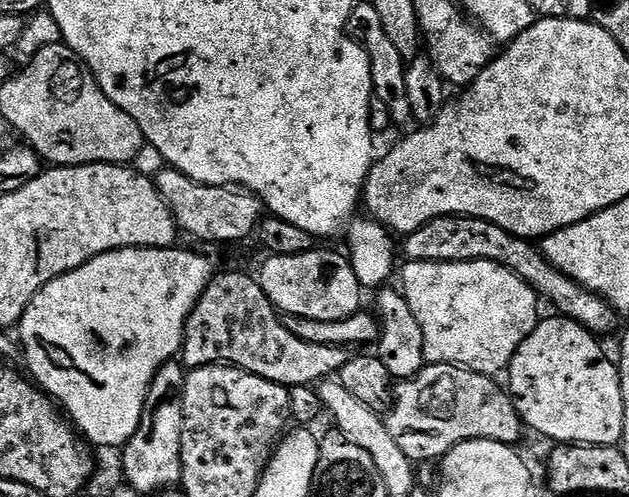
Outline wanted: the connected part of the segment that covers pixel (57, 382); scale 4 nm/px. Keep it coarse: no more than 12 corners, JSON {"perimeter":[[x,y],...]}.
{"perimeter":[[122,247],[49,281],[17,332],[96,448],[137,433],[213,268]]}

